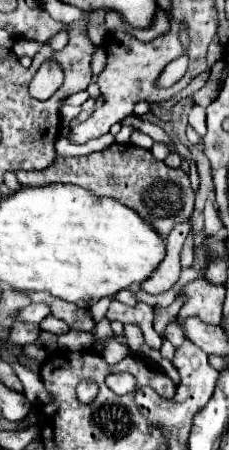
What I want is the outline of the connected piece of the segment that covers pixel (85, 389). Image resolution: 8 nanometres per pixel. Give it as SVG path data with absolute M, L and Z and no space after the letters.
M83 383L81 387L77 387L77 397L87 403L87 401L93 401L93 397L97 395L97 385L93 383Z

